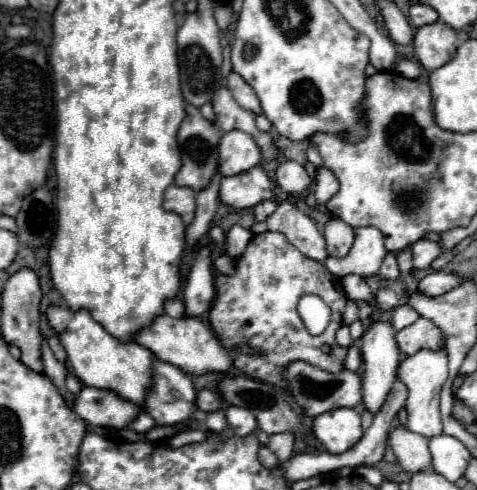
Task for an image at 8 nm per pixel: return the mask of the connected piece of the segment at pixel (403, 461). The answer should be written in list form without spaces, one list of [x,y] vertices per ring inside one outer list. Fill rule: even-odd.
[[[398,426],[390,434],[390,446],[402,466],[404,472],[422,472],[432,466],[430,460],[430,450],[428,450],[428,440],[424,436],[418,436],[404,426]]]

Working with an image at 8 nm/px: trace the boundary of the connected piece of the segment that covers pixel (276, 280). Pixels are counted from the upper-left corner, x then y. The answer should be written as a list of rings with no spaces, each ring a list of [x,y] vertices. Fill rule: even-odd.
[[[262,232],[252,238],[242,258],[236,260],[236,274],[220,274],[216,278],[216,300],[208,318],[216,336],[226,348],[250,344],[264,356],[264,362],[234,362],[242,374],[286,388],[284,366],[292,360],[304,360],[328,372],[340,372],[344,368],[346,348],[340,348],[334,342],[334,334],[342,326],[346,302],[348,298],[340,278],[332,276],[322,262],[300,254],[280,232]],[[306,294],[320,296],[332,310],[332,320],[320,336],[312,336],[298,316],[298,300]],[[322,344],[330,346],[328,354],[320,350]]]

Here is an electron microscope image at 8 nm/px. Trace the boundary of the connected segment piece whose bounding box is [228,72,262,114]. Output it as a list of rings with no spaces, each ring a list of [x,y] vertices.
[[[230,72],[230,76],[228,76],[228,88],[230,88],[234,100],[242,108],[246,108],[248,112],[254,112],[254,114],[260,114],[262,112],[262,106],[260,106],[258,96],[254,94],[254,90],[236,72]]]

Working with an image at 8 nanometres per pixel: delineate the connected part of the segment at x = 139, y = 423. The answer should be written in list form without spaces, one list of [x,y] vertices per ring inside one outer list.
[[[142,410],[142,412],[130,422],[130,426],[132,426],[132,430],[136,430],[136,432],[148,432],[148,430],[154,428],[156,424],[154,424],[154,420]]]

